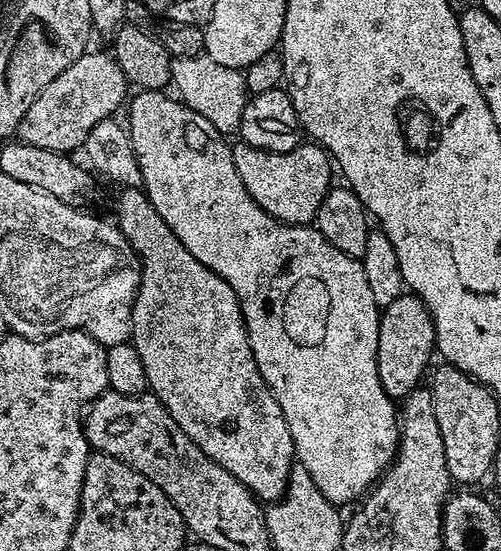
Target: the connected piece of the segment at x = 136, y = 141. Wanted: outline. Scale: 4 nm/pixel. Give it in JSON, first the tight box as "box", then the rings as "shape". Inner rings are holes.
{"box":[126,90,399,504],"shape":[[[140,90],[137,95],[136,99],[134,99],[135,97],[131,99],[132,107],[130,107],[131,102],[127,107],[129,110],[126,129],[128,139],[132,142],[132,152],[140,169],[142,189],[147,194],[150,204],[154,204],[158,216],[162,216],[162,220],[166,220],[166,228],[170,228],[170,232],[174,232],[174,236],[178,236],[182,248],[186,248],[186,252],[190,252],[190,256],[194,256],[194,260],[198,260],[198,264],[206,264],[206,268],[210,268],[210,272],[222,276],[222,280],[226,280],[226,284],[230,284],[234,296],[240,302],[240,311],[248,329],[250,348],[254,352],[258,372],[262,372],[262,380],[266,380],[274,400],[278,400],[278,408],[282,408],[282,416],[286,416],[286,428],[290,428],[290,436],[296,449],[295,457],[314,476],[315,483],[332,502],[343,504],[343,502],[350,501],[351,498],[359,499],[361,496],[367,495],[370,487],[379,479],[384,470],[388,468],[392,458],[395,457],[395,447],[399,441],[399,427],[397,407],[386,396],[382,382],[378,380],[376,357],[378,356],[378,328],[382,310],[381,307],[374,304],[374,296],[371,294],[370,284],[366,280],[363,261],[346,256],[346,252],[338,252],[338,248],[334,248],[334,244],[330,244],[330,240],[326,240],[326,236],[322,236],[322,232],[318,232],[311,225],[290,226],[287,222],[279,222],[274,216],[270,216],[270,212],[263,210],[254,200],[254,196],[250,196],[250,192],[246,192],[246,184],[242,184],[242,176],[238,176],[238,168],[234,168],[232,146],[224,139],[227,137],[217,130],[206,116],[200,115],[197,110],[185,105],[179,97],[171,98],[168,92]]]}

